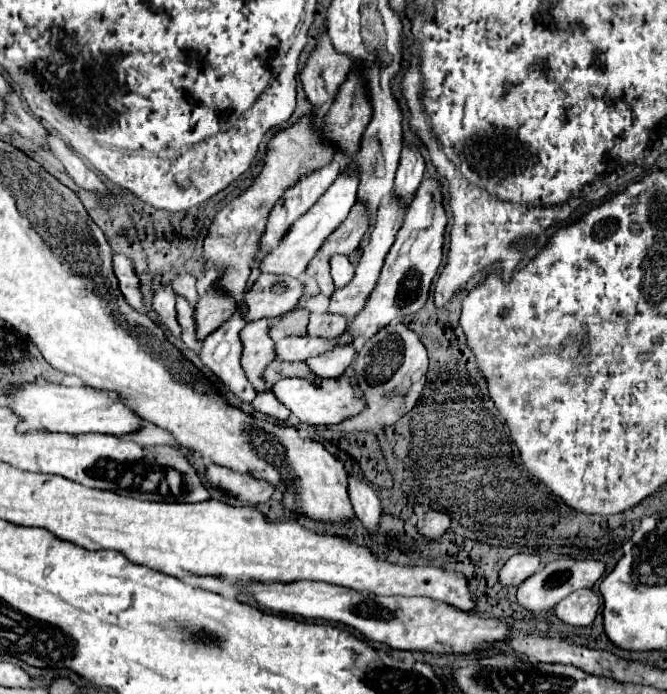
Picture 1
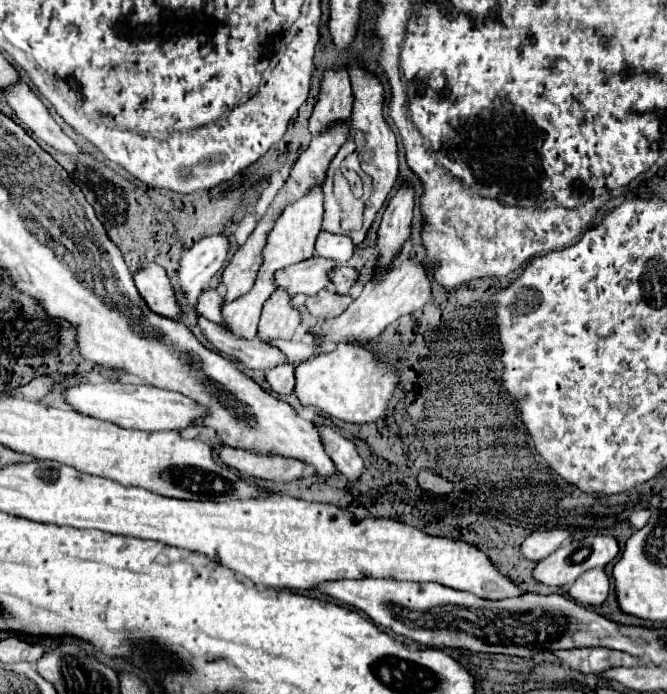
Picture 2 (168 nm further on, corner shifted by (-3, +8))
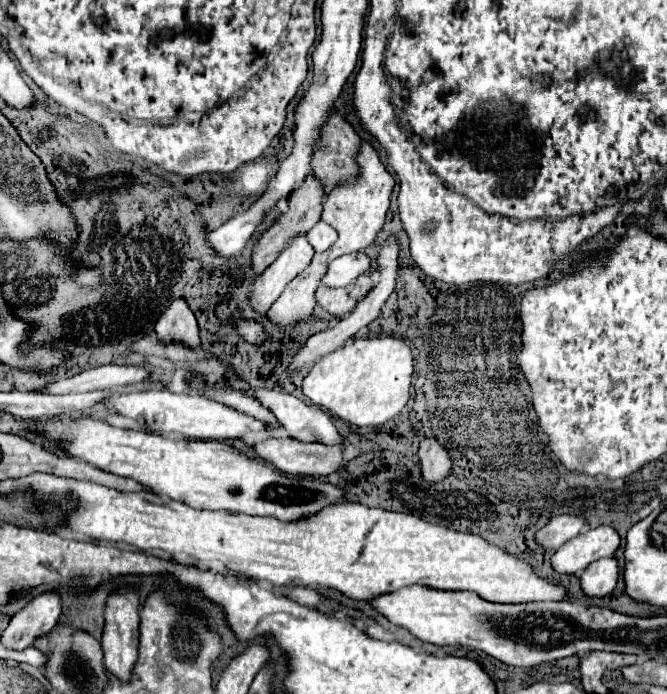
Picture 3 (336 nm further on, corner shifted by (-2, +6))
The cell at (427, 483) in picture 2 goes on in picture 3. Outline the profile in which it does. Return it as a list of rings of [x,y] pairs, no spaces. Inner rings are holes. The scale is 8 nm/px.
[[[422,439],[420,441],[420,467],[422,467],[422,479],[430,483],[444,481],[452,471],[452,461],[446,453],[446,449],[436,439]]]

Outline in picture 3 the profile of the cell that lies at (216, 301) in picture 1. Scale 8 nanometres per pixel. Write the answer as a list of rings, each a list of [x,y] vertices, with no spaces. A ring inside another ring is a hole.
[[[308,175],[302,181],[302,185],[288,195],[288,199],[286,199],[288,209],[284,213],[280,213],[280,217],[270,225],[270,229],[266,229],[258,237],[258,241],[254,245],[254,251],[252,251],[252,271],[254,271],[254,275],[260,275],[280,255],[280,251],[284,249],[288,239],[292,239],[296,233],[306,233],[308,229],[312,229],[320,221],[322,199],[324,199],[324,185],[314,175]]]

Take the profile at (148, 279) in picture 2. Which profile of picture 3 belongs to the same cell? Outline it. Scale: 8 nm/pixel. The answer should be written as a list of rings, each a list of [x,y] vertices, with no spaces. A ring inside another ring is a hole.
[[[184,299],[172,301],[156,319],[154,323],[156,335],[162,341],[184,341],[184,345],[200,347],[198,339],[198,323],[194,313],[190,311]]]

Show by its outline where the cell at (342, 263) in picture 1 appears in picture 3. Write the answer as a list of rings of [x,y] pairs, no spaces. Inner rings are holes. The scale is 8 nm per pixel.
[[[324,221],[316,223],[316,225],[306,233],[306,237],[308,237],[308,241],[310,241],[310,245],[314,247],[316,253],[328,251],[328,249],[338,241],[338,233],[336,233],[330,225],[326,225]]]

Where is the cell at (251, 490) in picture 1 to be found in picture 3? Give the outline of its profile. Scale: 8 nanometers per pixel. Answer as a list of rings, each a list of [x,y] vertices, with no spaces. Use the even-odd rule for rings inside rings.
[[[272,437],[252,445],[254,457],[274,465],[290,477],[330,475],[342,465],[342,451],[330,445],[300,443],[290,437]]]

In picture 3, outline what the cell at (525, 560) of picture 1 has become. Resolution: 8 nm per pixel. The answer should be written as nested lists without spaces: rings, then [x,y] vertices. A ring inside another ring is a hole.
[[[558,515],[548,521],[538,533],[536,533],[536,543],[542,545],[544,549],[556,551],[562,547],[566,541],[576,537],[584,529],[586,521],[576,515]]]

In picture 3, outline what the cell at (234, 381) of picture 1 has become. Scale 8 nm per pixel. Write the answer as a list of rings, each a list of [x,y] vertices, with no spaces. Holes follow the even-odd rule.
[[[300,233],[288,241],[280,257],[266,267],[266,271],[254,281],[252,291],[248,295],[248,305],[260,313],[266,315],[272,303],[280,297],[286,283],[290,283],[296,275],[300,275],[314,257],[314,249],[306,239],[306,233]]]

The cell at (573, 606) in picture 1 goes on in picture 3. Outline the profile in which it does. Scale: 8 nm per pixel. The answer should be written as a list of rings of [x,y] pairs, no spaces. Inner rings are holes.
[[[614,557],[594,561],[580,575],[580,587],[588,597],[606,597],[618,583],[618,563]]]

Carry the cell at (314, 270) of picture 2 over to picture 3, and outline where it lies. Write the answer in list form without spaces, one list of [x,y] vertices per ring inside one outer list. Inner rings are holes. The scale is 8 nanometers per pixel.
[[[362,251],[352,253],[352,255],[342,255],[328,265],[328,271],[322,277],[322,285],[326,285],[326,287],[348,287],[368,267],[370,267],[370,259]]]

